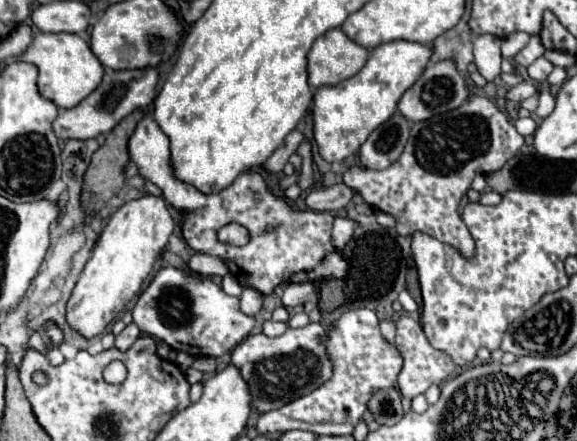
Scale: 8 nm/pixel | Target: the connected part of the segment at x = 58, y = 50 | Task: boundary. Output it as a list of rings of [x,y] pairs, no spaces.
[[[37,33],[27,53],[17,59],[35,63],[39,67],[39,91],[57,107],[75,107],[87,97],[103,79],[103,65],[93,55],[89,43],[73,33]]]

